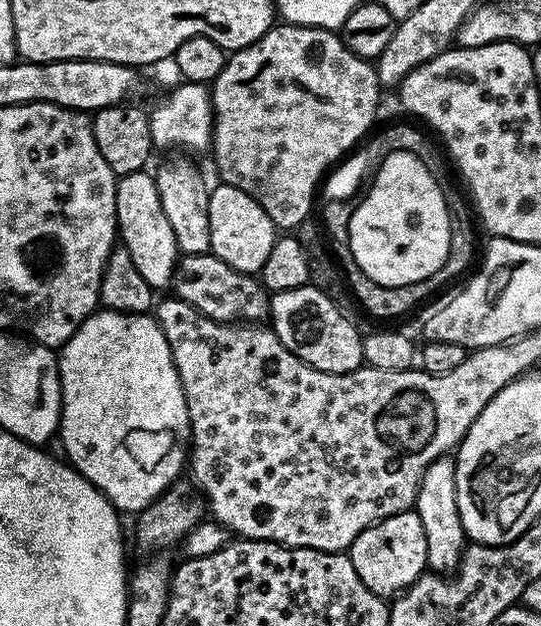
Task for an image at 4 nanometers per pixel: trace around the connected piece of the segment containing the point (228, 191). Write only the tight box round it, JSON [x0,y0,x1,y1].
[209,185,277,274]

